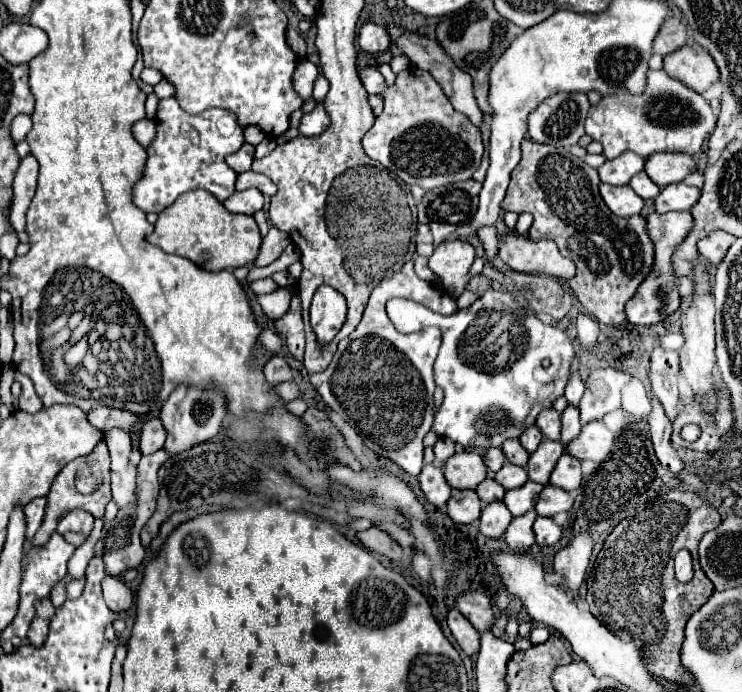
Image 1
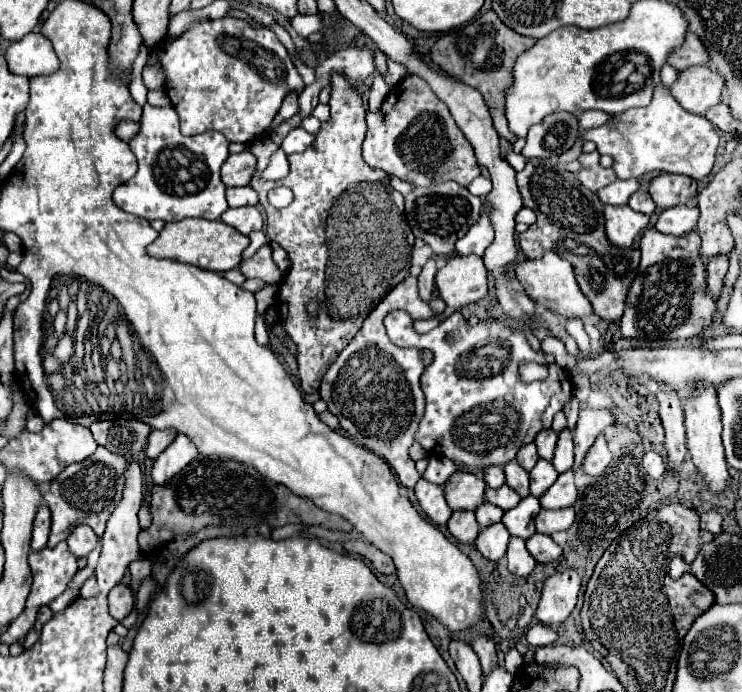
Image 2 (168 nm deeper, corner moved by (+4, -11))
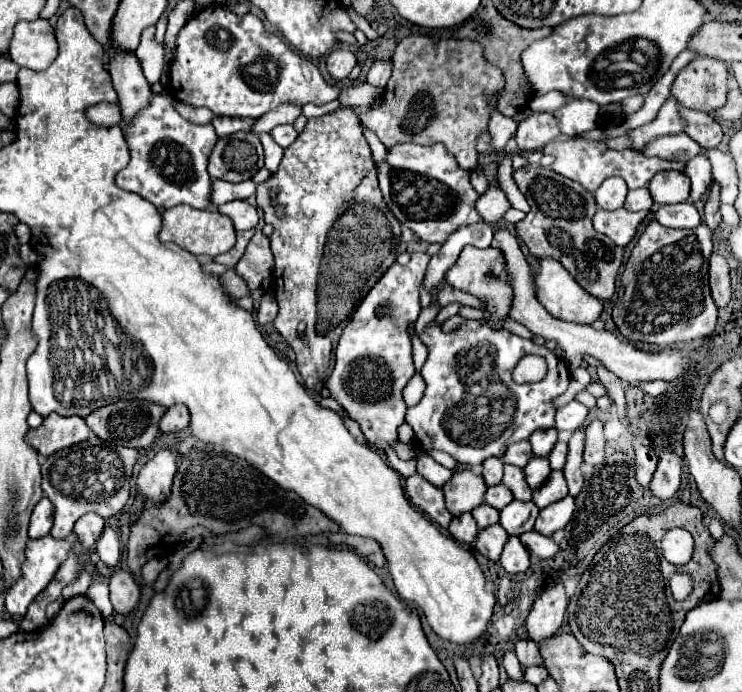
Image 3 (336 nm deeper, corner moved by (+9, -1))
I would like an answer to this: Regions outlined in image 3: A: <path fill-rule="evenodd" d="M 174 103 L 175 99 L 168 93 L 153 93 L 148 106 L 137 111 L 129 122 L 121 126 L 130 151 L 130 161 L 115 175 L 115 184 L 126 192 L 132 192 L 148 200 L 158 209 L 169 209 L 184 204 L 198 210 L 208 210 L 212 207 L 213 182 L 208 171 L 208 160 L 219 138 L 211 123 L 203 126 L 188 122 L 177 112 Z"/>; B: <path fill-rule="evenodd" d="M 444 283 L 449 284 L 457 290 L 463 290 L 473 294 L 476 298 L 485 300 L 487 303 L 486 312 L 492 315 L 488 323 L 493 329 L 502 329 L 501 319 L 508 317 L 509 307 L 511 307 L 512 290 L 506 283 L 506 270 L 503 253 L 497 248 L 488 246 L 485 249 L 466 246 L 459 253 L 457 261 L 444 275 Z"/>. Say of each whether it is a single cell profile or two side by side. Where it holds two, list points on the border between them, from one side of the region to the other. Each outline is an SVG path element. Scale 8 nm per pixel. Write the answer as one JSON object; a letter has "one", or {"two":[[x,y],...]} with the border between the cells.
{"A":"one","B":"one"}

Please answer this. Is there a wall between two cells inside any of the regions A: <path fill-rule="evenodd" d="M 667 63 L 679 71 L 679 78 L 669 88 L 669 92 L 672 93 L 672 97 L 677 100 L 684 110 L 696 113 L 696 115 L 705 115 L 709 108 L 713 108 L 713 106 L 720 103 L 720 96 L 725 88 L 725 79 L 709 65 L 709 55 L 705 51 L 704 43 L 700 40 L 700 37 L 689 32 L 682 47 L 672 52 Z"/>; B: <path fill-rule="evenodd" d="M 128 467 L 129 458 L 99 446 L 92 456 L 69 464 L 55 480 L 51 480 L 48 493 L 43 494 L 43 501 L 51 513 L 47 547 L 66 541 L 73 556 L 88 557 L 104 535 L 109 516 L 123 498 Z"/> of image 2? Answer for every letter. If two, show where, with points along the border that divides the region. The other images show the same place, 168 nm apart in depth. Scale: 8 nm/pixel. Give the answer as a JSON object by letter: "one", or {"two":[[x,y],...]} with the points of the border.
{"A":{"two":[[708,65],[692,65],[679,71]]},"B":{"two":[[99,538],[86,524],[81,524],[64,540]]}}

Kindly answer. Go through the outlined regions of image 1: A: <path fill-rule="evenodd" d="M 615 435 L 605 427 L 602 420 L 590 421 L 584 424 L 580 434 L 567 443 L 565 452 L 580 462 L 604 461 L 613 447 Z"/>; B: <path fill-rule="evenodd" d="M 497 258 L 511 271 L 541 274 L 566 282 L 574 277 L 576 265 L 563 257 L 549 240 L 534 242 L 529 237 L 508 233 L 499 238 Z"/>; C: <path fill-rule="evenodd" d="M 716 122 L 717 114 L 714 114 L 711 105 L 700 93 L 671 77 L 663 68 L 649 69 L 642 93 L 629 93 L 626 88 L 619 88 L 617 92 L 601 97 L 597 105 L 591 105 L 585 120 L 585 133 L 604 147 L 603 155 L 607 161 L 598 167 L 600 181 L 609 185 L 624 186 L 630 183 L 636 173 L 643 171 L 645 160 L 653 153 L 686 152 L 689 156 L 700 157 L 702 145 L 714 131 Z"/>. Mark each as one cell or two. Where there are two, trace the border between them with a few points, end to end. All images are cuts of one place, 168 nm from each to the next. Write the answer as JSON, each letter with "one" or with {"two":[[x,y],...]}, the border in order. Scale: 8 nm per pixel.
{"A":"one","B":"one","C":{"two":[[607,160],[613,159],[625,151],[635,152],[644,160]]}}

